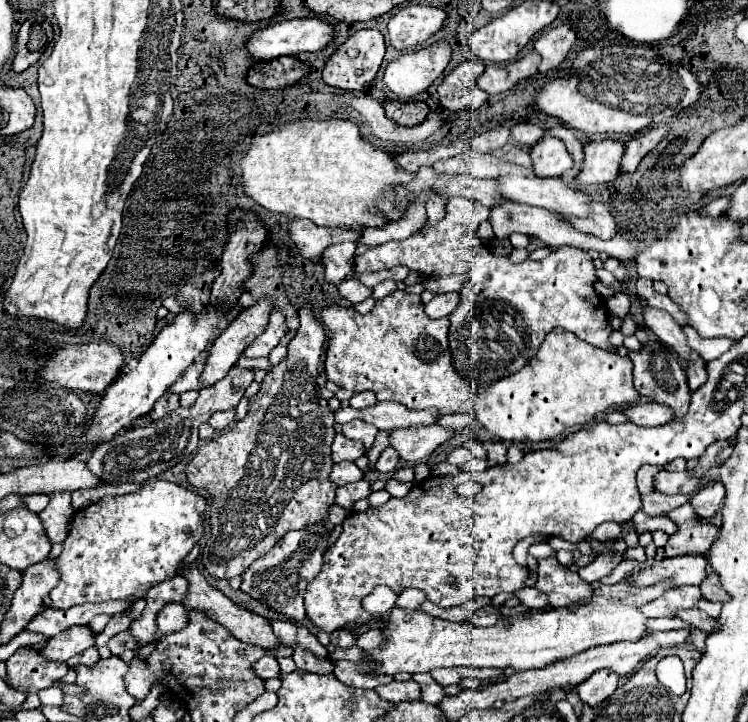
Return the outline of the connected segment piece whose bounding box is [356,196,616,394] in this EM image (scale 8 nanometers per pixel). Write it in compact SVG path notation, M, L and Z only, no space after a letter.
M458 196L450 198L446 202L446 214L442 220L438 220L438 224L434 226L422 224L422 228L406 240L386 242L386 244L366 250L364 254L356 258L356 272L370 274L370 272L380 272L380 270L404 264L406 268L416 270L428 278L436 278L444 274L468 274L470 276L468 284L462 290L458 308L454 310L454 314L450 314L448 344L450 344L454 370L458 370L458 374L462 374L468 382L474 382L474 394L480 394L482 388L488 386L490 382L496 382L498 378L506 378L518 372L520 368L524 368L526 362L530 362L534 354L538 352L546 334L554 328L564 328L588 344L594 344L608 352L616 352L616 346L608 342L612 328L608 324L606 302L598 298L594 292L596 268L588 252L572 248L572 246L562 246L550 252L550 256L546 256L540 262L524 260L522 264L514 264L510 262L508 256L494 256L490 248L478 238L478 226L480 222L488 219L489 214L489 208L474 200L466 200Z

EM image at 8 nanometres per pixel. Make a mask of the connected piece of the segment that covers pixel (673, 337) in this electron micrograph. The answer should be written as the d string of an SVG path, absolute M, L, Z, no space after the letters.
M646 304L642 310L644 310L644 322L646 322L646 326L648 326L664 344L672 346L674 352L676 352L682 360L688 360L690 354L692 354L692 350L688 348L686 336L684 336L684 332L682 332L682 328L674 322L674 318L672 318L668 312L656 310L656 308L648 306L648 304Z

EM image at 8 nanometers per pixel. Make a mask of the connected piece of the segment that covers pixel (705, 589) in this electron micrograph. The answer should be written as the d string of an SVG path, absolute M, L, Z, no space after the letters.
M710 572L704 578L704 582L700 584L700 590L702 590L702 598L706 598L710 602L726 602L726 600L730 600L730 596L724 594L724 590L720 588L718 574L714 574L714 572Z

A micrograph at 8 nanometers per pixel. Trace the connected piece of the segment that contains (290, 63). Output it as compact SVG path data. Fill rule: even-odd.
M280 56L280 58L274 58L272 62L254 64L246 76L246 82L254 88L278 90L278 88L298 84L308 72L310 72L310 66L300 62L298 58Z

